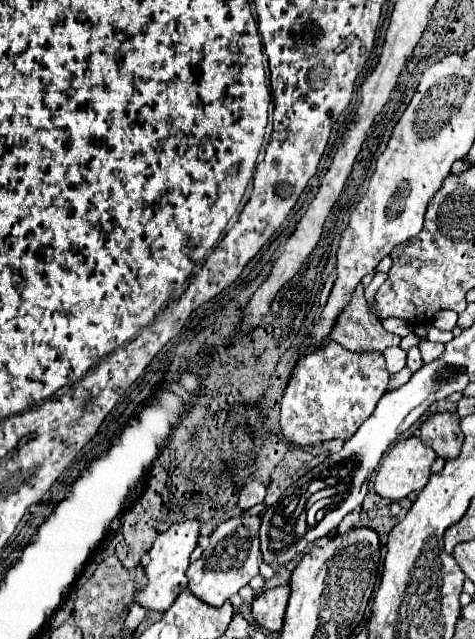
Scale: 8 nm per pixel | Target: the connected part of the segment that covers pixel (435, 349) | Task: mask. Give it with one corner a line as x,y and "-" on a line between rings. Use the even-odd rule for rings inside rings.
424,339
418,347
420,347
420,351
422,351
424,363
432,363
434,359
438,359
438,357
444,353
444,345
442,345
442,343
432,343
432,341
428,341
428,339

